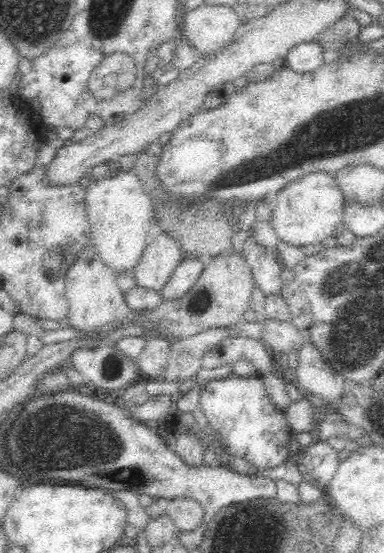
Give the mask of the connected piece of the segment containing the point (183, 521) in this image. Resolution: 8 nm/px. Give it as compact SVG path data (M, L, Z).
M178 497L164 502L164 511L171 515L181 532L197 529L205 519L204 507L193 498Z

